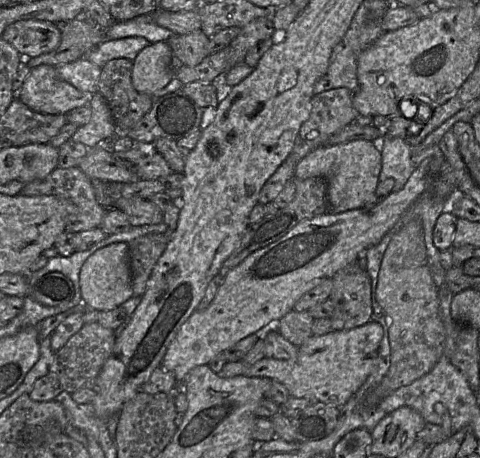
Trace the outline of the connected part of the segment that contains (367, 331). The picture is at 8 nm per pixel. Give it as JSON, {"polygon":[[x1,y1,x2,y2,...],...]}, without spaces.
{"polygon":[[370,321,352,329,335,330,319,336,312,335,298,347,298,354,295,358,279,360,263,357,252,365,242,360,227,361,217,374,223,378,267,377,282,383,291,397,306,398,312,402,321,402,340,408,363,385,373,371,382,338,382,325]]}

